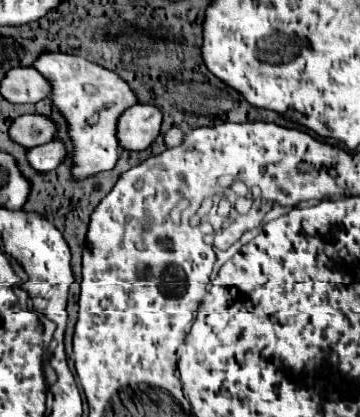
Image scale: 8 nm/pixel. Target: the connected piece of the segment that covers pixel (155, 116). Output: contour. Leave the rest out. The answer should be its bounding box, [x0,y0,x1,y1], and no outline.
[119,104,163,150]

